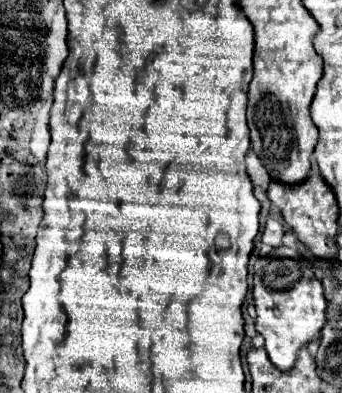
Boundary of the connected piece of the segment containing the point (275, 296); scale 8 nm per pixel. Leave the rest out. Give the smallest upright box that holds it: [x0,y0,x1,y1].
[254,256,326,372]

